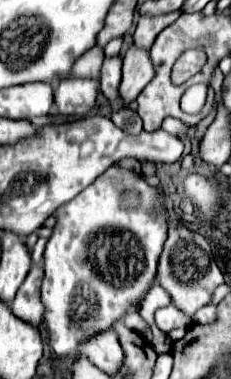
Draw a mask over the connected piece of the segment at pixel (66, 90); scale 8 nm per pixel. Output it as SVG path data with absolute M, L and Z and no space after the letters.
M62 79L54 89L54 103L60 115L86 115L98 95L98 83L94 79Z

